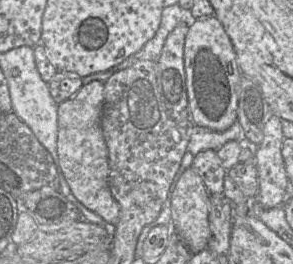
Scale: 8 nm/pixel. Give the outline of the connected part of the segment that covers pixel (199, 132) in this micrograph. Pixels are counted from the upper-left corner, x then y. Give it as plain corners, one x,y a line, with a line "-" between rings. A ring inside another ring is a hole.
237,120
223,131
214,131
205,127
190,125
187,151
195,156
203,150
218,150
228,141
240,141
242,137
243,130

